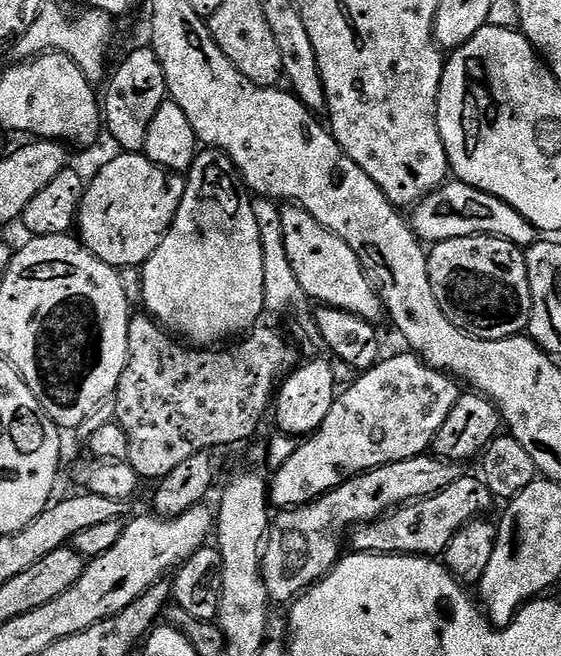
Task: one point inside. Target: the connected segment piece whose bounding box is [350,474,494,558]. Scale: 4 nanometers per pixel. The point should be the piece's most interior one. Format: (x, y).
(423, 528)

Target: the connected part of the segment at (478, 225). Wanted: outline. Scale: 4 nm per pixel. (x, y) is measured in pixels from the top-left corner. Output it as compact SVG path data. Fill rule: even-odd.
M455 178L441 184L425 200L415 205L412 214L413 216L410 216L412 230L424 242L439 242L479 234L501 236L503 240L509 240L511 244L523 245L525 243L526 221L522 218L522 214L518 214L518 210Z

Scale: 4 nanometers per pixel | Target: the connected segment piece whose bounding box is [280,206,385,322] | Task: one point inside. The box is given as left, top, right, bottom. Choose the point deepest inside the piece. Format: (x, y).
(328, 271)

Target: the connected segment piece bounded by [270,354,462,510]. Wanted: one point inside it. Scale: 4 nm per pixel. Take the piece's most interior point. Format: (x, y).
(392, 412)

